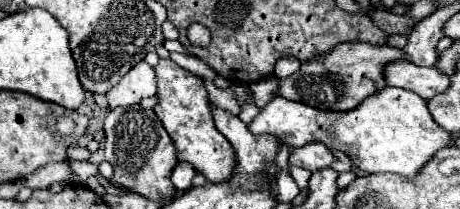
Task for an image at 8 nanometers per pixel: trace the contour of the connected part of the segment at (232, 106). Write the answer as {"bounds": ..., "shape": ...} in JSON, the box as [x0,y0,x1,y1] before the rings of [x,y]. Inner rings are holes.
{"bounds":[205,79,239,115],"shape":[[[205,79],[205,89],[207,89],[207,93],[209,93],[209,99],[211,99],[219,109],[227,109],[227,111],[233,113],[233,115],[239,115],[239,103],[237,103],[237,97],[235,97],[233,87],[219,89],[219,87],[213,85],[211,79]]]}

